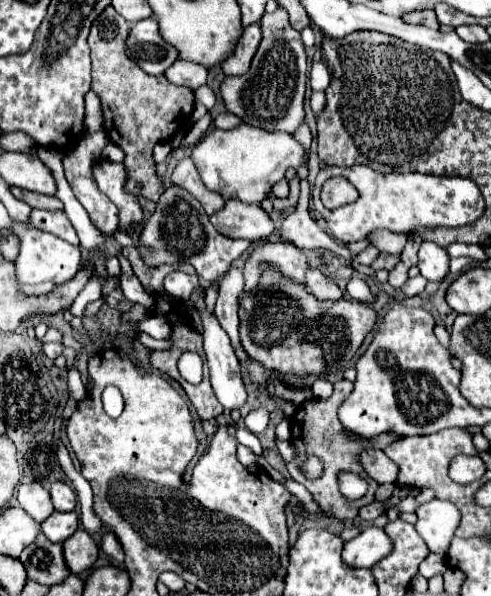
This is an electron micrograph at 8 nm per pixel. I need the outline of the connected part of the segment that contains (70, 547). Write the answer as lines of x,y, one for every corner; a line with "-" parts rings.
79,529
77,533
71,535
71,539
63,543
63,555
71,573
79,575
93,567
93,563
99,557
99,547
87,531

